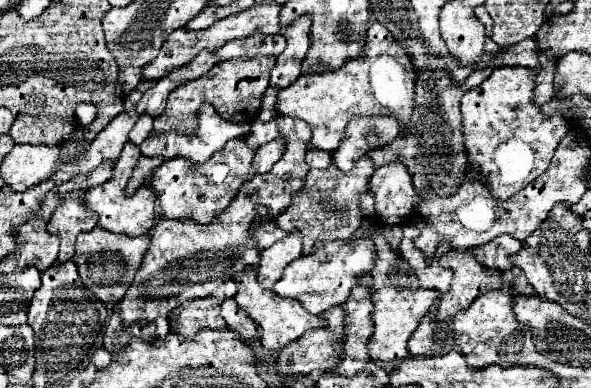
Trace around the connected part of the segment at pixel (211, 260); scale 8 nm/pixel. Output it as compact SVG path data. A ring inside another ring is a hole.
M270 86L264 92L260 114L256 118L260 122L252 122L252 130L248 132L246 142L248 146L256 148L278 136L284 136L288 140L288 146L282 158L274 164L270 172L256 174L250 182L244 182L236 198L232 198L232 202L220 214L216 214L216 222L200 226L198 222L176 222L168 218L158 220L158 224L150 232L152 242L148 254L142 260L140 270L136 272L134 284L128 288L126 296L116 304L124 328L128 328L134 322L154 322L158 316L168 316L170 310L178 306L178 302L204 298L240 270L248 266L258 266L260 250L256 248L256 242L250 238L250 224L254 220L260 220L256 216L256 206L268 206L268 210L276 218L290 204L292 192L304 186L304 178L310 170L304 162L306 146L310 142L310 126L304 120L276 114L278 92L278 86Z

